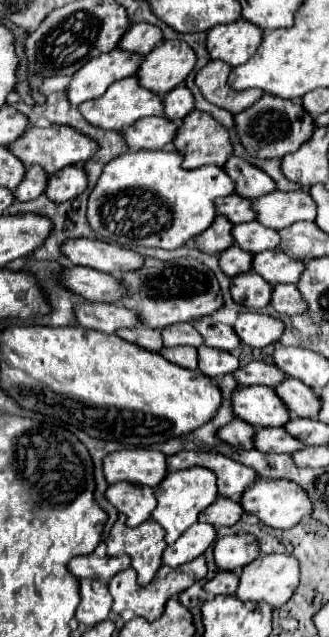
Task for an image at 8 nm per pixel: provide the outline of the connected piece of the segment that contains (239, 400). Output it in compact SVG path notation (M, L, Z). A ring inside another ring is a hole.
M243 386L233 394L235 414L259 428L285 426L289 422L289 410L277 398L277 392L269 386Z

